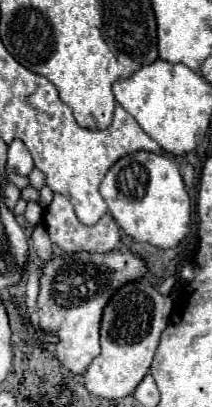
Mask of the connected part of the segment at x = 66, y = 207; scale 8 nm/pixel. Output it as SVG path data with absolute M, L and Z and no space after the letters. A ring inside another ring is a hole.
M55 195L47 213L45 213L45 229L49 229L49 237L55 245L59 245L63 251L67 253L73 253L73 251L115 251L115 249L121 249L121 237L119 237L119 227L115 223L115 219L111 215L105 215L97 225L89 227L89 225L83 225L79 223L75 211L73 211L73 205L69 203L67 197L63 195Z

